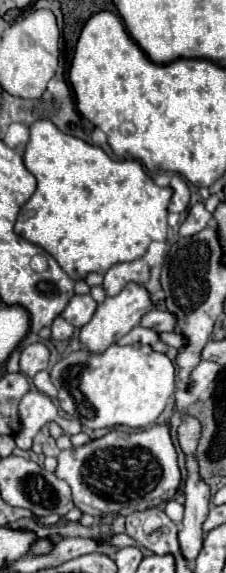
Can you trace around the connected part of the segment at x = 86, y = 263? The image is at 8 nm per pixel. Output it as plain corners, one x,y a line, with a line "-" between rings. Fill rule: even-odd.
36,120
30,126
30,142
24,152
24,164
36,176
38,188
18,214
16,234
50,252
70,278
82,280
88,272
104,274
112,264
144,256
150,242
166,240
166,208
172,198
172,188
154,184
138,160
114,160
100,146
64,134
54,122

